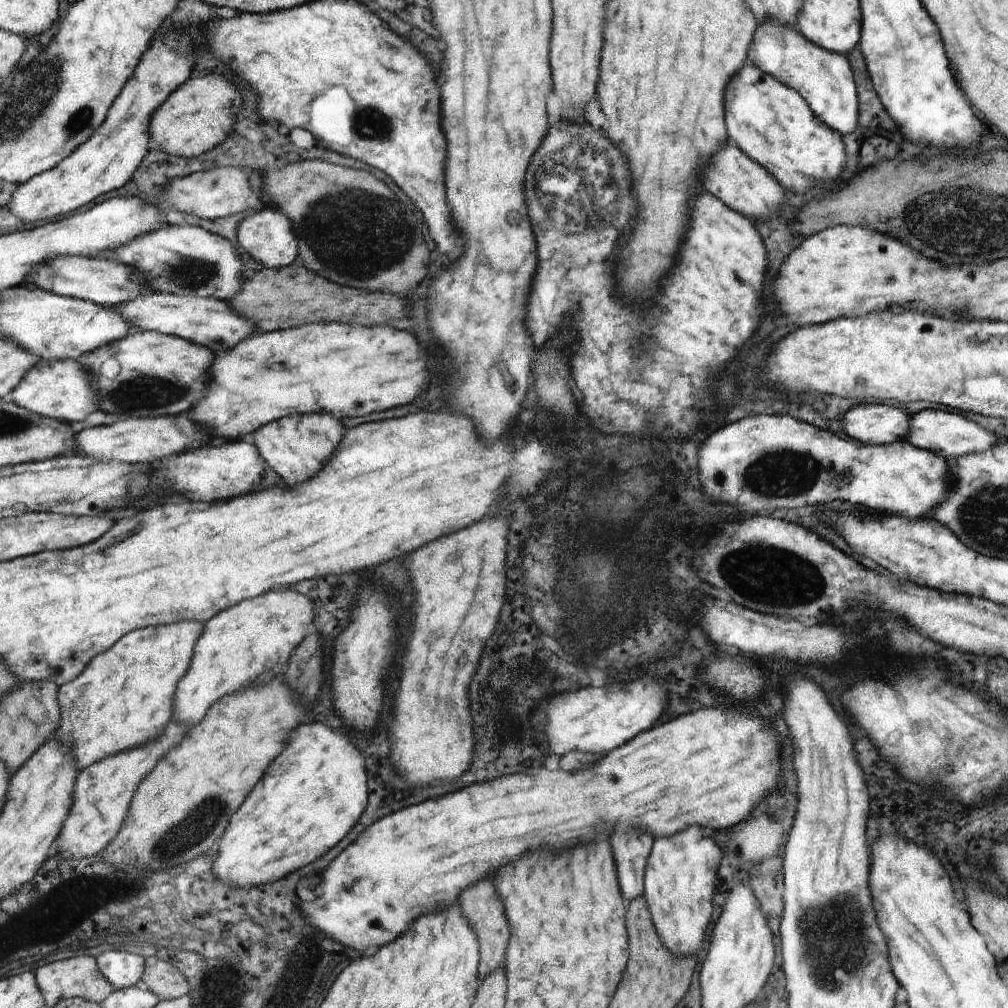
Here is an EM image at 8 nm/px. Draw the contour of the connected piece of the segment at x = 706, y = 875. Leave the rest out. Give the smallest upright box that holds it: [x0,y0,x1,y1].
[643,825,722,956]

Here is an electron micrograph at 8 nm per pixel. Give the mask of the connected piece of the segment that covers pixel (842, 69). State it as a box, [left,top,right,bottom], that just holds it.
[748,19,859,134]

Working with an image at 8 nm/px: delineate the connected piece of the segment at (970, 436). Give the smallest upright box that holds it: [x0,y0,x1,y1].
[906,409,999,461]

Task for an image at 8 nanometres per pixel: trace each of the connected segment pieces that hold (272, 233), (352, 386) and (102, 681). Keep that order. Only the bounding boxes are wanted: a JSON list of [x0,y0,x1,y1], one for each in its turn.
[[238,208,300,269],[192,323,430,440],[56,622,204,770]]

